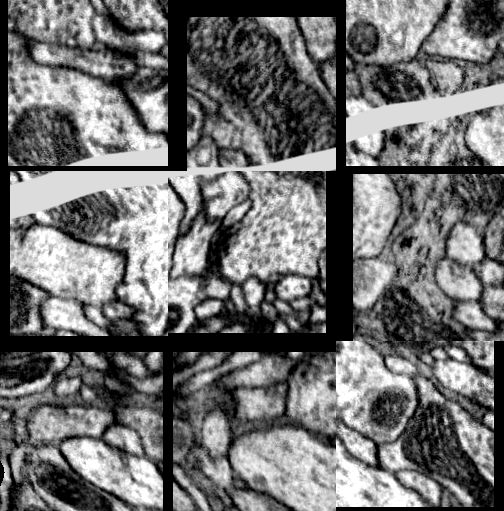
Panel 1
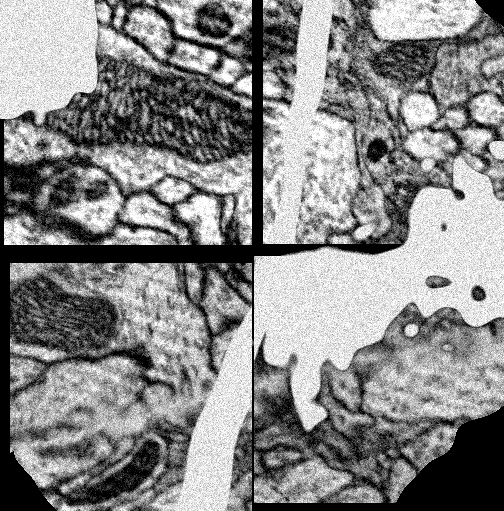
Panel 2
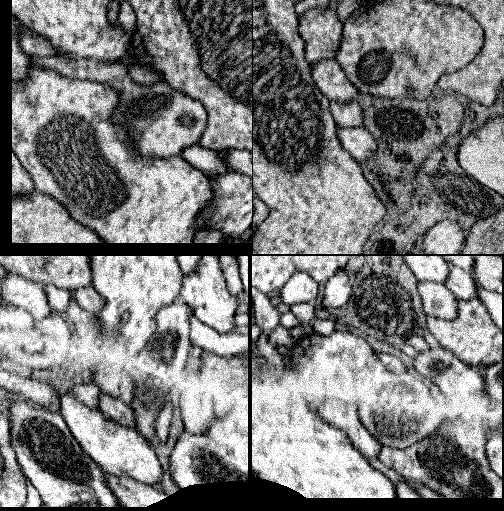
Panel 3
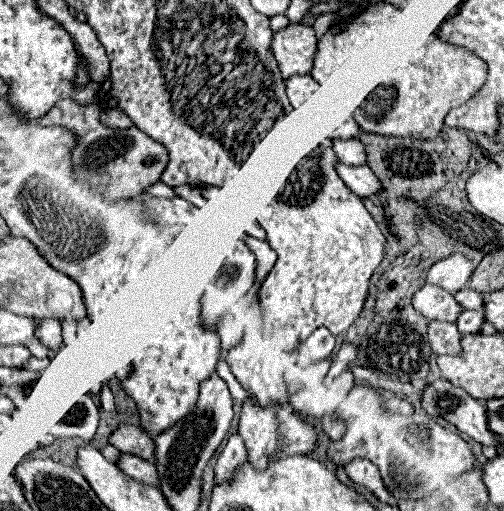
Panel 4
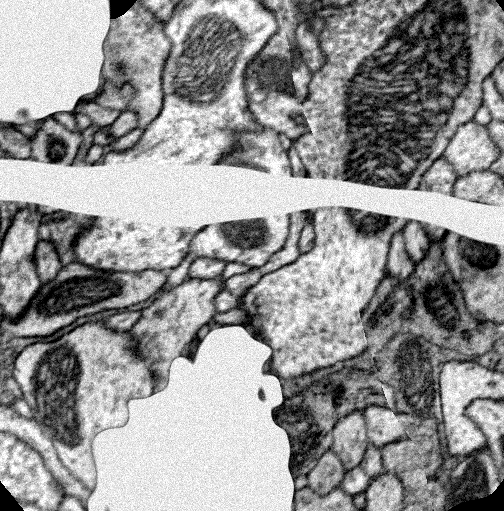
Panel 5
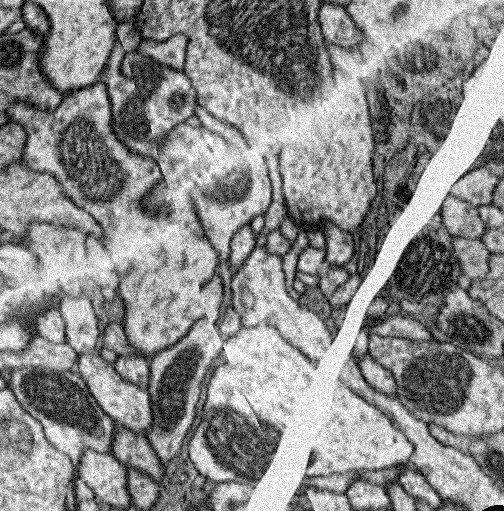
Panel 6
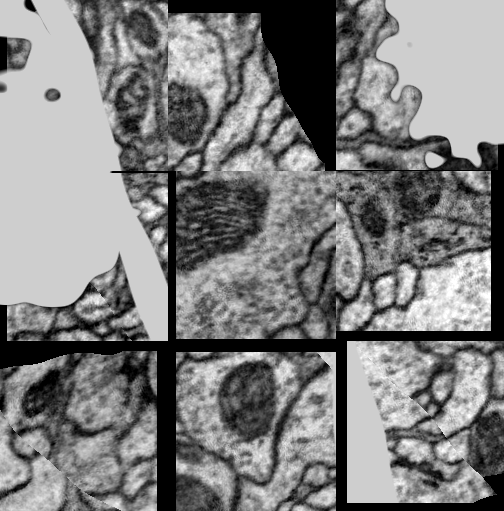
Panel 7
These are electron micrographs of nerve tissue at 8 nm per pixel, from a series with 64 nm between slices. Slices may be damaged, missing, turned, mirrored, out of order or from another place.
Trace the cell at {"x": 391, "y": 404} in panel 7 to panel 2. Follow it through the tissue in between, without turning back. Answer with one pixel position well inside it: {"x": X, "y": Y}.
{"x": 35, "y": 297}

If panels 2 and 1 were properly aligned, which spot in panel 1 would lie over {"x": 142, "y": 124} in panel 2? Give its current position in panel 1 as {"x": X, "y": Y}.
{"x": 251, "y": 95}

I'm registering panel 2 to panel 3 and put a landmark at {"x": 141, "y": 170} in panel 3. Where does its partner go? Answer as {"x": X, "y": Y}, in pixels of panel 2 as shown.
{"x": 107, "y": 281}

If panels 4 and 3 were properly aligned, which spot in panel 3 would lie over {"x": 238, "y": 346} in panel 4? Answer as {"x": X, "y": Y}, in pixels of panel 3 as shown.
{"x": 199, "y": 285}

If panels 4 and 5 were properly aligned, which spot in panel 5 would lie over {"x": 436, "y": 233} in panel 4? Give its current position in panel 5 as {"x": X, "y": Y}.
{"x": 398, "y": 372}

